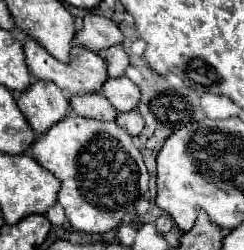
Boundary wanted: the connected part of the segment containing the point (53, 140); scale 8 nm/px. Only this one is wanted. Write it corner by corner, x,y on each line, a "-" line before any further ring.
69,113
65,121
57,121
57,125
49,129
49,133
43,133
35,139
35,143
31,145
31,157
59,179
61,189
57,193
57,201
63,205
65,215
75,231
107,233
119,227
123,215
135,211
137,201
147,193
149,175
143,165
141,151
133,143
133,137
129,137
129,133
125,133
125,129
121,129
115,121
85,119
81,115

